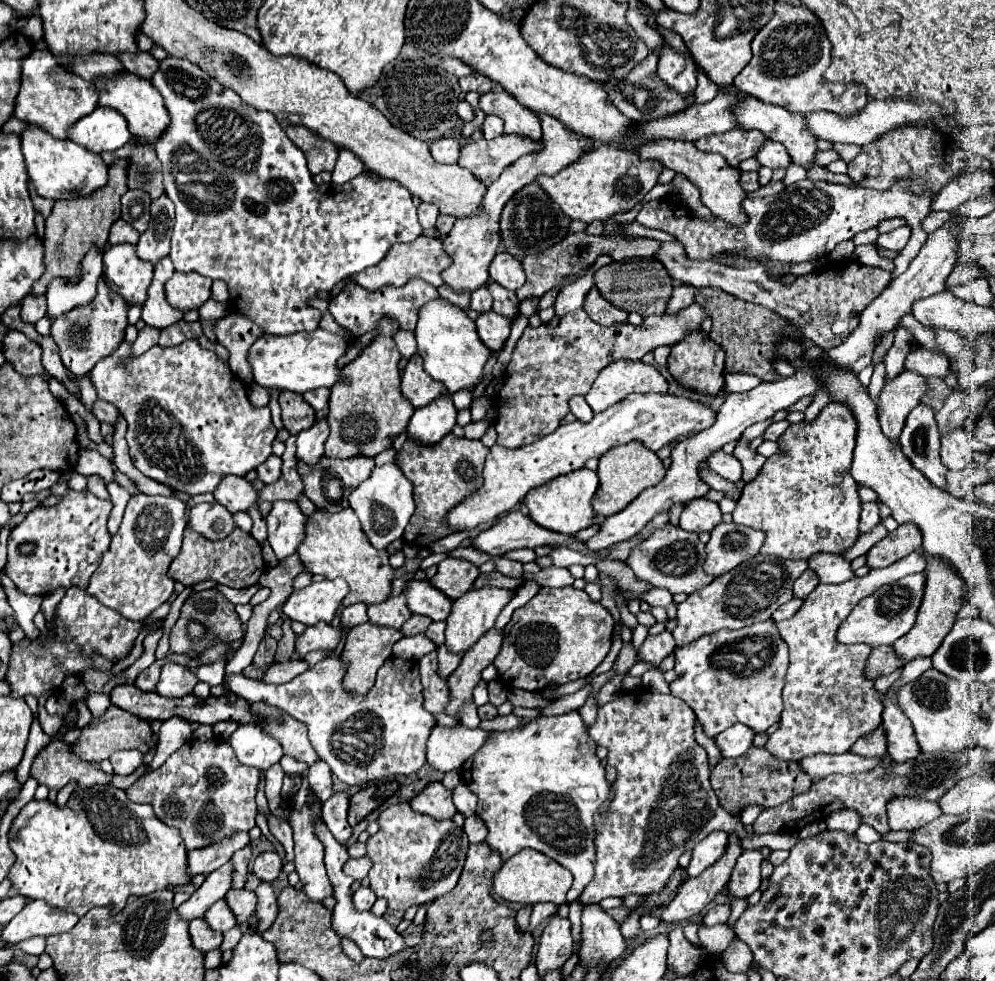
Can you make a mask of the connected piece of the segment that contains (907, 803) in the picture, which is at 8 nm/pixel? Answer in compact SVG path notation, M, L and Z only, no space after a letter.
M898 797L898 801L890 801L888 825L892 831L916 831L940 815L940 805L934 801L922 801L922 797Z

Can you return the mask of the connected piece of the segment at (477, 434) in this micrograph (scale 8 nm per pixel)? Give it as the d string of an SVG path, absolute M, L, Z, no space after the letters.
M488 419L470 421L468 425L464 425L464 435L470 439L480 439L486 431L488 431Z

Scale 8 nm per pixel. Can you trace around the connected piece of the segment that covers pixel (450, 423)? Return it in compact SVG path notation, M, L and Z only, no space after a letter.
M444 393L430 405L414 411L408 423L408 437L420 443L438 443L446 433L452 431L456 423L456 407L452 393Z

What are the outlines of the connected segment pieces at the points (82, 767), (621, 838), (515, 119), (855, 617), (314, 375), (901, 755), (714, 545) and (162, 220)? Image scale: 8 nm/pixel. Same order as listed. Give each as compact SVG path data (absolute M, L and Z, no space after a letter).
M52 739L34 759L32 775L38 783L48 785L50 789L62 789L68 781L76 781L80 787L90 787L94 783L108 783L112 775L102 769L92 767L90 763L74 757L68 745L60 739Z
M646 687L624 691L598 709L596 723L588 733L596 745L608 749L608 764L618 771L618 775L612 783L614 797L608 807L594 817L594 879L582 891L582 903L598 903L606 897L626 897L630 889L634 889L636 895L646 895L642 889L654 889L650 893L660 893L678 871L678 857L692 849L710 831L746 833L744 829L738 829L738 821L734 821L718 803L718 797L710 787L708 755L694 739L694 725L696 717L690 705L674 695L650 693Z
M494 89L480 97L478 105L486 115L498 115L504 119L504 133L522 133L524 137L540 139L540 119L524 105L518 105L504 89Z
M914 573L908 577L902 577L890 585L880 587L870 597L862 599L858 607L848 615L848 619L838 629L838 641L842 643L868 643L872 647L878 645L892 645L896 639L900 639L906 631L914 627L916 613L922 601L924 593L924 573Z
M324 329L314 333L296 335L270 335L264 333L248 351L248 363L254 373L254 381L262 387L276 387L294 393L304 393L316 387L332 387L342 379L336 361L344 355L346 341Z
M890 693L886 695L886 711L882 715L882 727L886 731L888 755L894 761L912 761L914 757L918 757L920 747L916 743L912 725L898 709L898 705L894 705L894 697Z
M736 523L716 525L710 533L710 541L706 543L704 571L714 579L732 571L736 565L758 555L762 541L762 531L754 531Z
M162 195L152 201L150 205L150 225L140 235L140 241L136 245L138 257L156 263L158 259L166 257L170 251L170 237L172 237L172 225L174 225L174 203Z

